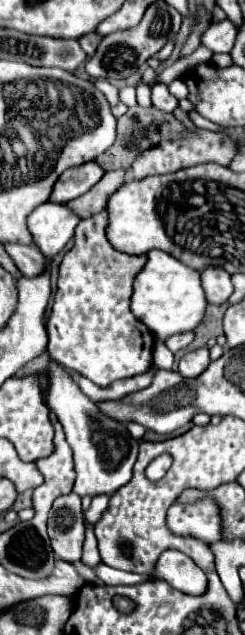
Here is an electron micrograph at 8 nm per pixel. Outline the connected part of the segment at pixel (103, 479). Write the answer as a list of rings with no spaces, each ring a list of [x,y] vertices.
[[[49,363],[47,375],[49,375],[47,407],[59,417],[65,429],[67,443],[73,449],[73,455],[87,455],[75,457],[77,479],[72,492],[77,493],[79,497],[113,495],[121,485],[125,485],[131,479],[131,469],[137,459],[139,443],[127,433],[127,427],[123,423],[117,423],[101,415],[95,403],[77,389],[77,385],[71,381],[71,377],[67,377],[67,371],[61,365]]]

